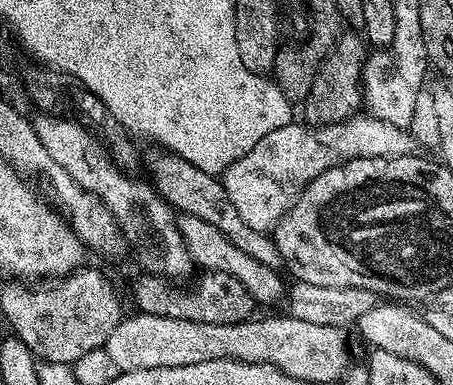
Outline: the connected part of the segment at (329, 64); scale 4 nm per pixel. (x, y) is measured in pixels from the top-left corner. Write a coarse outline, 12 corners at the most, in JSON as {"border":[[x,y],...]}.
{"border":[[342,31],[306,94],[304,123],[363,108],[367,41]]}

